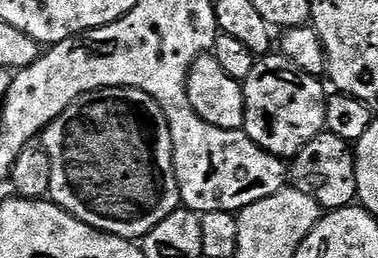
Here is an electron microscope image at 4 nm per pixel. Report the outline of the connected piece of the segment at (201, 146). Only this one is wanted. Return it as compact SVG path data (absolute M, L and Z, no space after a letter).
M176 91L164 95L159 106L172 133L172 171L176 174L176 187L185 208L197 213L225 211L235 213L254 201L262 201L284 190L283 158L264 151L240 131L223 131L197 117L188 102L180 99Z

